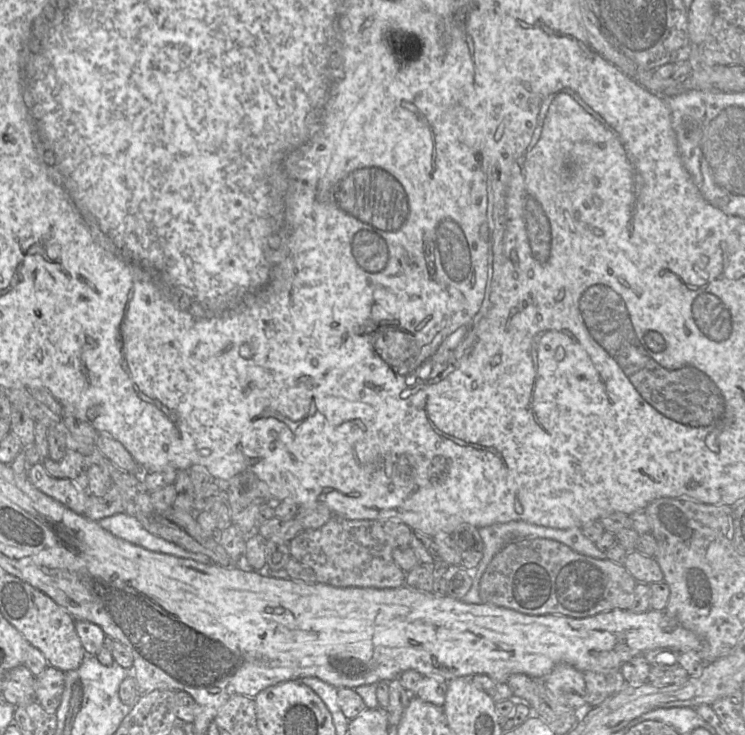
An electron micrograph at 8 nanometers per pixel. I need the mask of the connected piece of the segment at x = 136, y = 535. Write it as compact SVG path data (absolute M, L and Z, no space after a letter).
M125 513L102 518L98 524L115 537L148 551L190 559L203 564L214 564L205 554L188 551L149 533L136 518Z

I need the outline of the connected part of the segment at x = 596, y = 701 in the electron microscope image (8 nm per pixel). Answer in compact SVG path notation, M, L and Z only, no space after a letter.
M620 668L584 672L584 680L587 690L586 701L591 707L602 704L626 683Z

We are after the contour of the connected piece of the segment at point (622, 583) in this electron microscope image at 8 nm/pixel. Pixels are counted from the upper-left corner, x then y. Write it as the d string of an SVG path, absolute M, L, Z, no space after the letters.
M535 538L509 544L494 555L481 577L479 590L481 603L523 614L588 618L614 609L629 610L634 601L636 584L637 581L623 565L579 554L556 540Z

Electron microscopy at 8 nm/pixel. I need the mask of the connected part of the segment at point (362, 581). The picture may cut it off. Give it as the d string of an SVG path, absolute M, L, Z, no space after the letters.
M332 517L315 530L305 530L289 544L291 557L313 570L316 583L337 588L394 589L405 584L406 573L393 559L393 550L409 546L412 529L397 520L348 520Z

